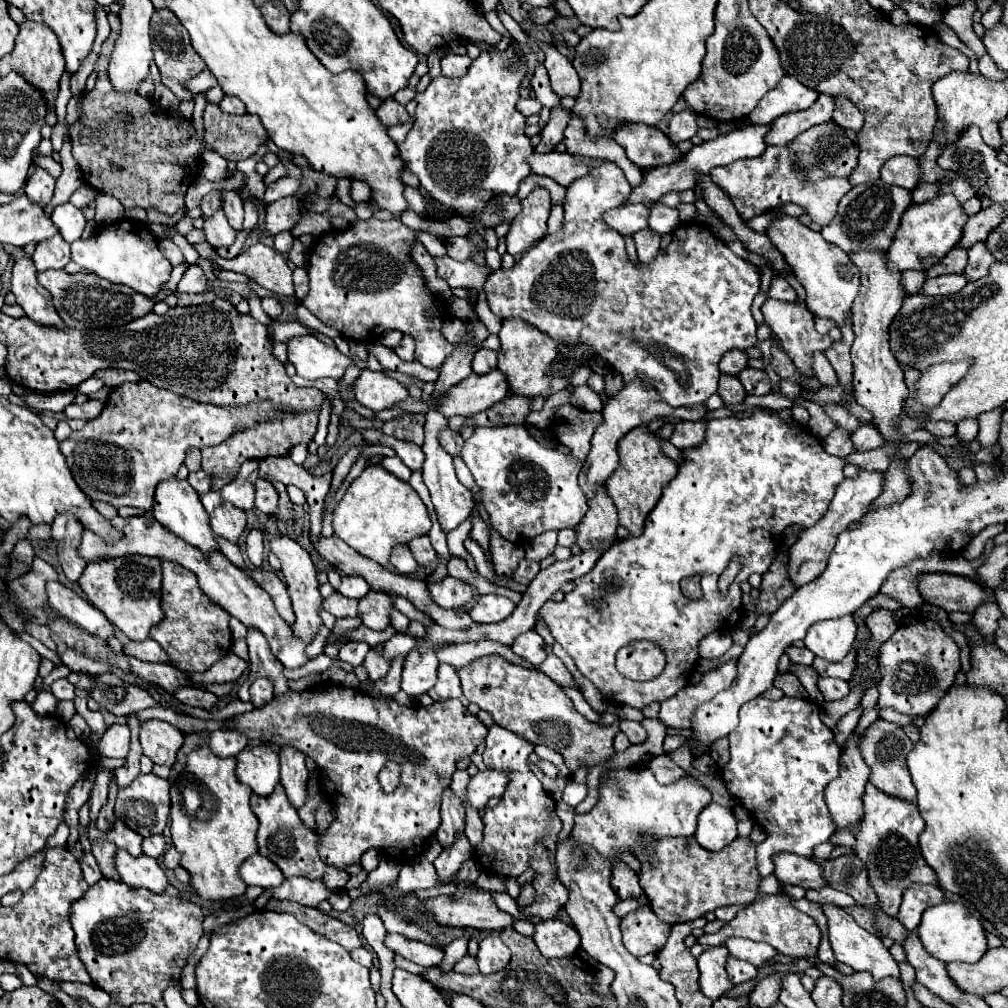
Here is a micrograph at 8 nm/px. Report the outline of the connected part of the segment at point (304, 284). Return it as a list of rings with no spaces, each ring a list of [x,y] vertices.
[[[296,268],[293,271],[293,285],[296,297],[305,297],[309,290],[309,278],[307,270]]]

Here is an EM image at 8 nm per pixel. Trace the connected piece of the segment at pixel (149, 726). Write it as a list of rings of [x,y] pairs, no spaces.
[[[146,720],[140,726],[140,744],[154,764],[172,766],[184,742],[184,732],[164,720]]]

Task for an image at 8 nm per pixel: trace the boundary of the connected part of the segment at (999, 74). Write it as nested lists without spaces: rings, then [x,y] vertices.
[[[986,54],[982,57],[982,59],[979,59],[978,61],[978,69],[987,78],[990,78],[990,80],[1004,80],[1006,78],[1006,73],[1000,70],[996,64],[993,62],[992,58]]]

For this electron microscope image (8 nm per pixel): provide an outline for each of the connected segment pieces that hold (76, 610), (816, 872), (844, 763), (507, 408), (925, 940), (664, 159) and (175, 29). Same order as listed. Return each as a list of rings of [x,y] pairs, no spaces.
[[[48,582],[46,592],[50,608],[68,618],[80,630],[86,630],[90,636],[98,636],[104,642],[114,636],[114,624],[92,602],[78,596],[74,590],[66,588],[60,582]]]
[[[778,854],[774,856],[776,870],[774,874],[778,876],[780,884],[792,884],[792,886],[802,886],[802,888],[824,888],[824,876],[820,872],[820,864],[810,858],[802,858],[796,854]]]
[[[852,734],[852,738],[846,742],[840,758],[840,776],[832,780],[824,792],[832,822],[836,824],[836,832],[852,830],[864,818],[862,796],[870,776],[870,768],[860,756],[858,740],[860,738]]]
[[[508,396],[502,402],[494,404],[492,408],[478,412],[476,416],[466,418],[464,426],[460,430],[456,430],[456,434],[462,434],[462,430],[466,426],[504,426],[504,424],[524,424],[526,416],[530,414],[530,404],[534,398],[526,398],[526,396]]]
[[[944,900],[942,904],[928,908],[918,926],[918,936],[924,948],[942,962],[976,963],[986,952],[986,932],[980,920],[962,902]]]
[[[618,124],[612,138],[640,168],[672,164],[674,160],[682,158],[682,152],[672,146],[668,136],[648,124]]]
[[[154,12],[150,36],[154,48],[154,62],[162,76],[174,78],[184,84],[206,68],[204,60],[200,60],[198,52],[188,40],[188,30],[180,24],[180,20],[176,20],[172,12]]]

